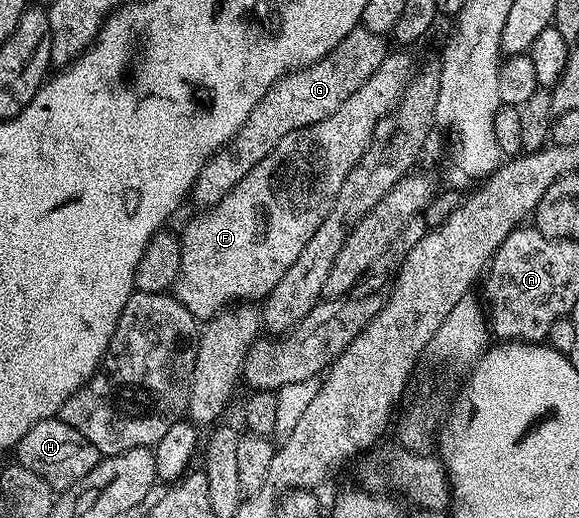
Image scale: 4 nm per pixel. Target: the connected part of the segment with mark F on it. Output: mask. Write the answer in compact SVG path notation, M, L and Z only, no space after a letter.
M387 53L384 64L380 64L377 72L372 76L368 76L368 80L364 80L364 84L360 84L360 88L356 88L356 92L352 92L352 96L348 96L348 100L344 100L344 104L340 104L340 108L336 112L332 112L332 116L328 116L316 124L296 128L296 132L288 132L288 136L284 136L284 140L276 143L272 148L272 152L268 152L268 156L264 156L264 160L260 160L260 164L256 164L256 168L252 168L252 172L248 172L248 176L244 176L244 180L240 180L240 184L233 186L214 206L209 207L205 212L199 213L202 214L199 218L192 219L183 230L180 230L182 240L180 272L178 273L178 279L173 284L172 296L177 302L184 304L184 308L188 308L188 312L192 312L194 318L209 320L215 314L225 310L228 304L238 304L243 300L265 299L266 295L280 280L280 276L284 276L284 272L288 272L288 268L292 268L292 263L300 256L300 252L304 252L304 244L308 244L308 240L312 240L316 228L320 228L324 216L328 216L328 212L336 200L336 192L340 192L340 184L344 184L344 176L348 176L350 169L364 156L364 152L374 135L374 130L378 127L378 121L393 110L399 98L402 97L402 93L406 91L406 85L410 83L410 79L416 73L416 65L414 66L413 60L406 55L409 53L398 53L402 54Z

